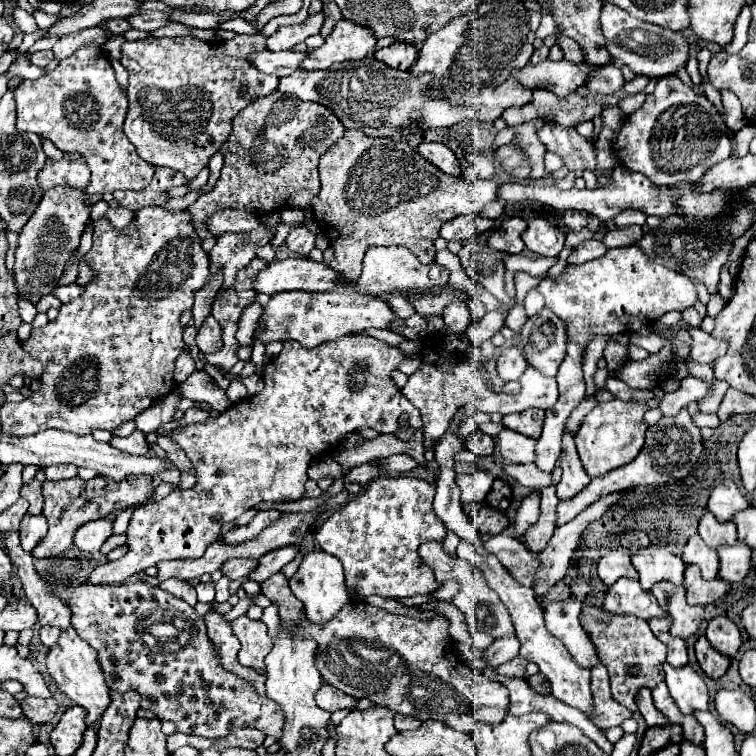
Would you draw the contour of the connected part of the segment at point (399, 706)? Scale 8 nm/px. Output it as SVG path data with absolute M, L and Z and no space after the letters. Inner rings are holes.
M282 572L270 576L262 584L262 594L280 606L280 618L286 618L292 624L296 620L296 626L300 626L296 628L296 636L312 638L318 642L316 668L322 678L334 688L340 688L354 698L370 698L374 704L384 704L398 714L414 716L418 720L440 720L456 730L464 730L466 734L472 732L470 718L478 722L500 724L508 714L508 690L500 682L486 678L484 674L476 672L474 668L456 658L452 650L452 636L448 630L450 620L444 614L436 614L430 620L418 620L412 616L396 616L386 610L352 600L328 624L314 626L306 620L306 616L300 614L300 610L304 608L292 596Z

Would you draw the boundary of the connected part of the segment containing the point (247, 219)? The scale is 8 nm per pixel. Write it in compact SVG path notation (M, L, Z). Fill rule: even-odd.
M222 210L208 220L208 228L216 236L224 232L252 232L258 228L258 224L260 220L256 214L242 210Z

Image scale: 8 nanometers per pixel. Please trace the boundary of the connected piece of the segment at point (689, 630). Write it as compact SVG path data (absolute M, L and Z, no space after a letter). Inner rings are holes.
M660 582L654 584L650 594L656 598L656 602L672 616L672 636L678 638L690 638L704 620L704 608L702 606L690 606L686 602L686 590L684 586Z

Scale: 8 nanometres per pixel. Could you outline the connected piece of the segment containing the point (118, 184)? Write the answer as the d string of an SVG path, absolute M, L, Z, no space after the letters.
M86 44L70 58L62 60L54 72L38 80L22 80L14 92L16 98L16 128L34 132L54 142L60 150L80 152L90 166L92 178L86 194L106 194L116 190L144 190L156 170L146 160L140 160L134 144L124 134L124 118L128 100L116 82L114 68L98 44Z

